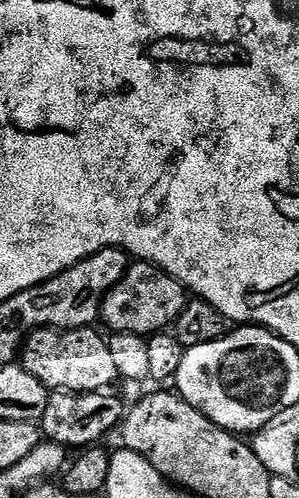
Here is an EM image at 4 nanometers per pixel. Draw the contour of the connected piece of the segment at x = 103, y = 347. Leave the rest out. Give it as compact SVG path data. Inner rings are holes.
M93 327L77 328L71 332L59 332L56 328L40 328L26 337L20 353L20 363L28 374L40 378L51 393L106 392L120 377L112 358L107 337L94 332Z

